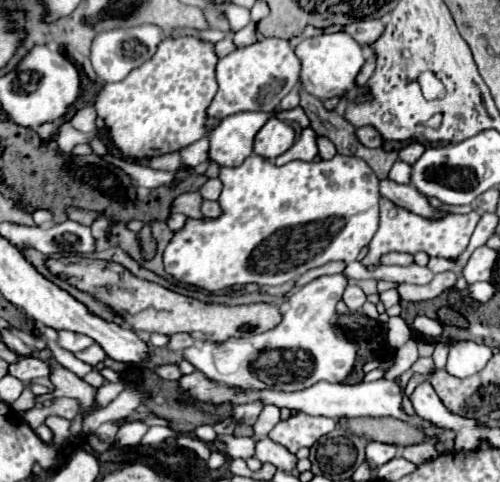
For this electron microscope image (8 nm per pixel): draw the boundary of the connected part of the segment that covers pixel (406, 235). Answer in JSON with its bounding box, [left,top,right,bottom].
[362,198,480,266]

